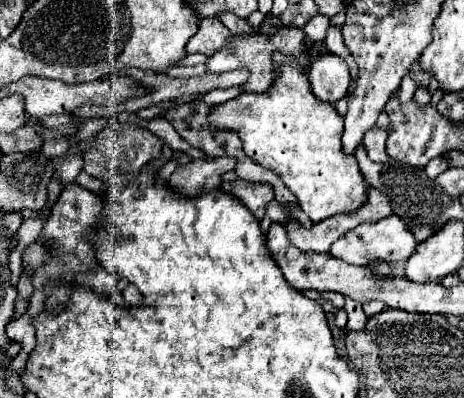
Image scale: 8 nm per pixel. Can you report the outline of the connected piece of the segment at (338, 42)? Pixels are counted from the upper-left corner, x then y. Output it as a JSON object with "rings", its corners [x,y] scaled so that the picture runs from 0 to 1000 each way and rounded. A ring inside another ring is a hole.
{"rings":[[[711,60],[698,108],[711,126],[711,131],[733,141],[748,156],[754,171],[754,188],[759,198],[756,211],[750,221],[750,236],[754,236],[765,221],[772,166],[741,111],[733,73]]]}

